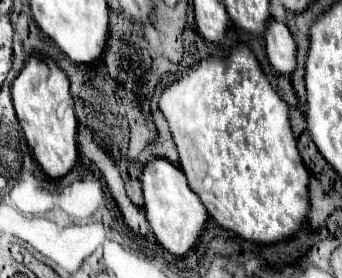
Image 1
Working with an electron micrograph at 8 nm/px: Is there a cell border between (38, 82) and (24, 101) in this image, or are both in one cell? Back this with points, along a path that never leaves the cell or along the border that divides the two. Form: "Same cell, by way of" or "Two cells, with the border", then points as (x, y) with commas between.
Same cell, by way of (24, 83)

